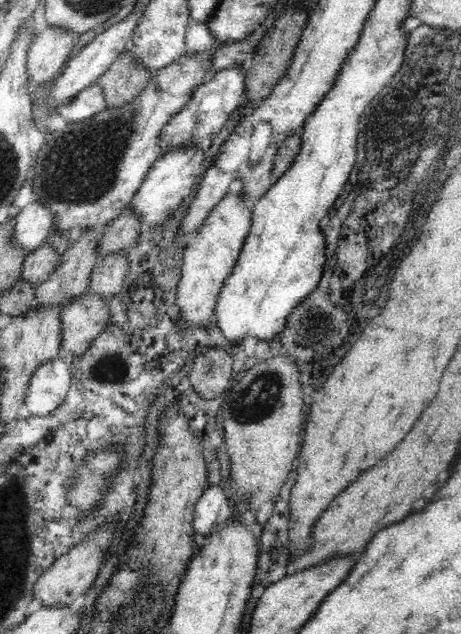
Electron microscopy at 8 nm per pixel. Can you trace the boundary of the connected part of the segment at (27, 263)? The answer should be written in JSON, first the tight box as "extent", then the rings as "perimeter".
{"extent":[20,244,60,284],"perimeter":[[[44,244],[28,252],[22,265],[20,277],[25,278],[31,284],[45,281],[60,263],[60,256],[56,253],[55,248],[52,247],[52,244]]]}

